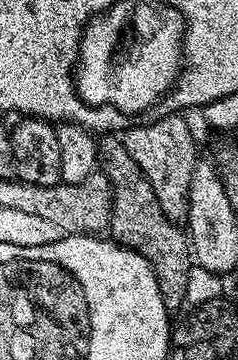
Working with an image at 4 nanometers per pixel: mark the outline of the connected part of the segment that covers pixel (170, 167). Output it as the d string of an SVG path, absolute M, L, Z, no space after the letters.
M179 112L166 114L156 122L132 126L122 135L129 156L133 156L141 172L145 172L145 180L149 180L153 188L153 196L157 196L157 204L161 204L161 212L165 212L165 216L176 224L182 223L187 217L189 184L197 161L195 138L183 118L186 117Z

